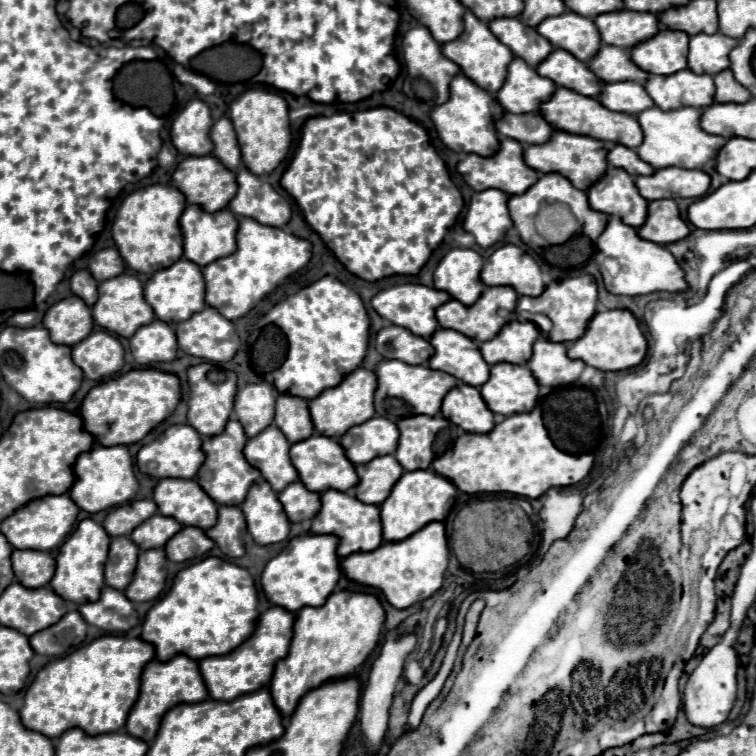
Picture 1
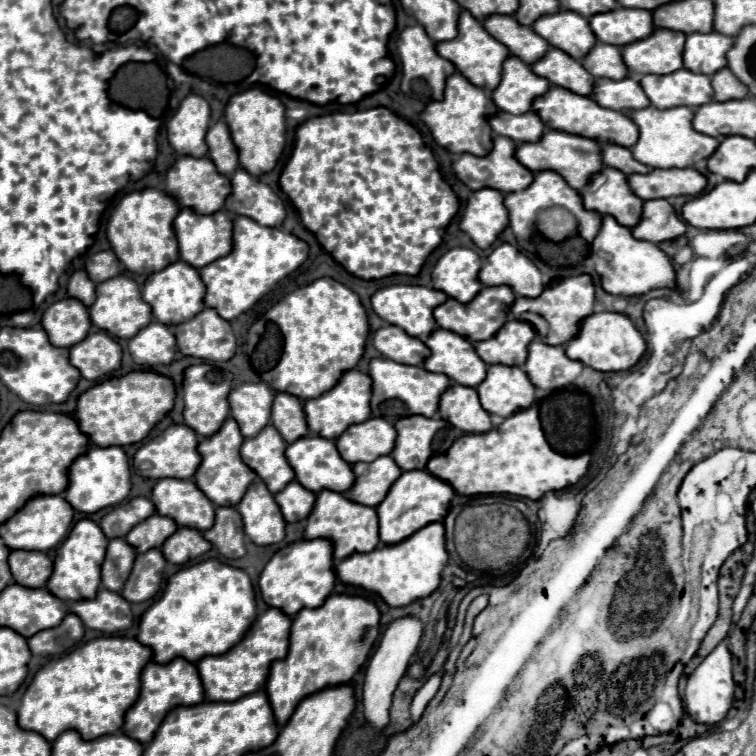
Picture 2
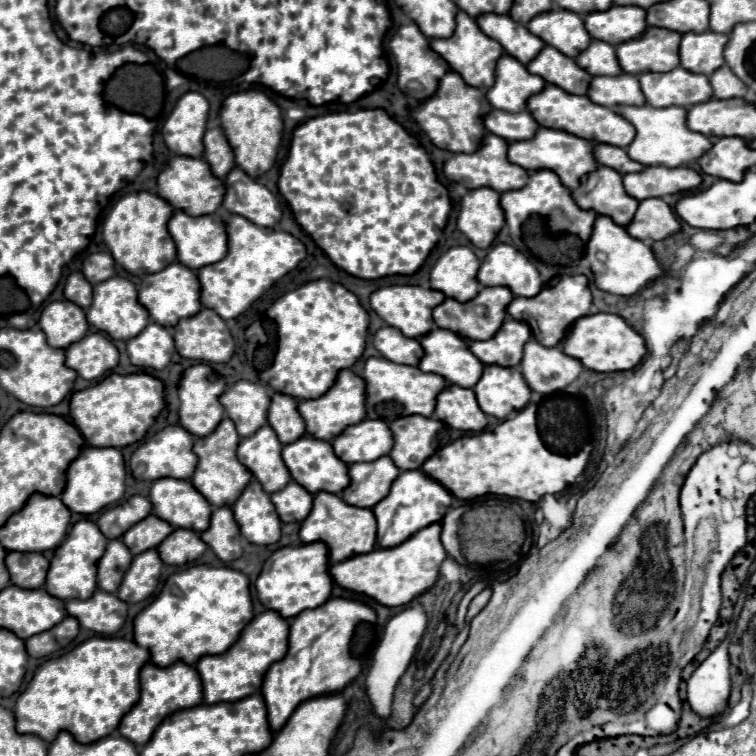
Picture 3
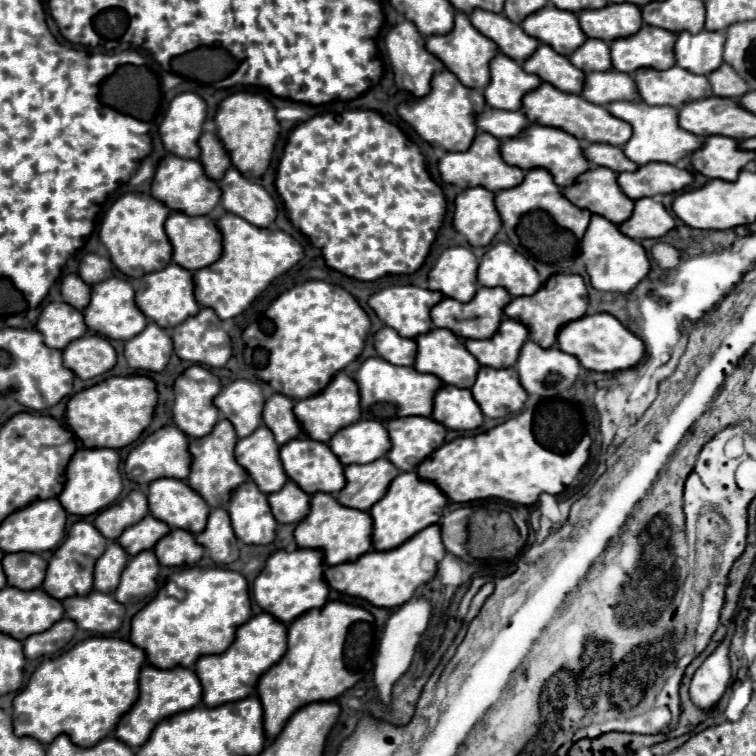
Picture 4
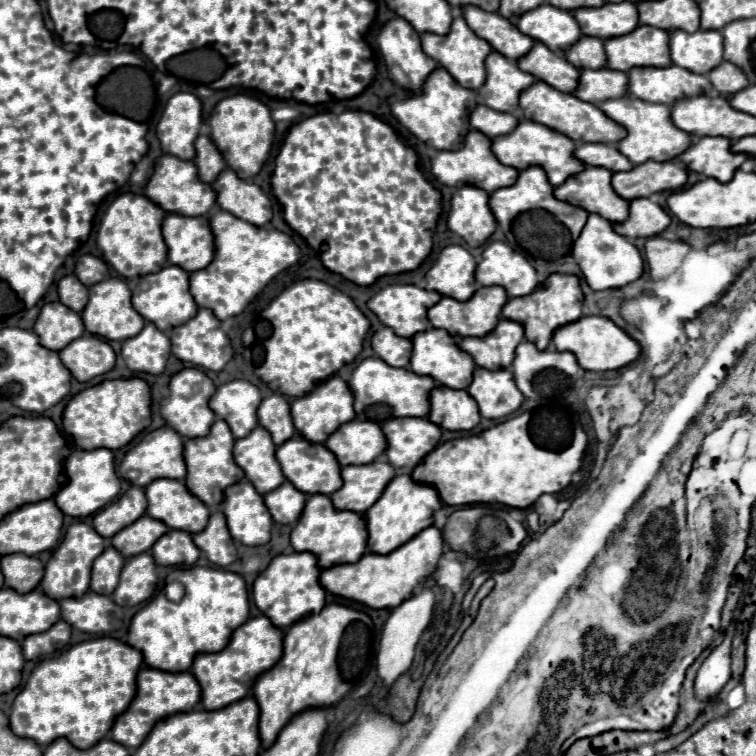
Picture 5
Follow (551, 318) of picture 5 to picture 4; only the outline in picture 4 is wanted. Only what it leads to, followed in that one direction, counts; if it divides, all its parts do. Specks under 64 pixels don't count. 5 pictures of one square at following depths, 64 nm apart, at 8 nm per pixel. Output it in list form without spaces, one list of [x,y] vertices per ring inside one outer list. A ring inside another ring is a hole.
[[[556,274],[548,278],[548,282],[536,294],[512,298],[512,302],[504,308],[504,314],[528,326],[530,338],[536,344],[540,344],[542,348],[550,348],[556,342],[560,328],[564,328],[572,320],[582,318],[586,314],[586,308],[588,308],[588,292],[584,278],[578,274]]]

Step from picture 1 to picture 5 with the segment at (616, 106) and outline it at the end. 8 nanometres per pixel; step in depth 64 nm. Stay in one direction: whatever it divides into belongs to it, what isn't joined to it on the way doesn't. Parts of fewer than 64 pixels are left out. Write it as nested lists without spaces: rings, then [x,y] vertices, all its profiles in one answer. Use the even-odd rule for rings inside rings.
[[[610,68],[582,70],[576,96],[592,104],[628,96],[628,74]]]

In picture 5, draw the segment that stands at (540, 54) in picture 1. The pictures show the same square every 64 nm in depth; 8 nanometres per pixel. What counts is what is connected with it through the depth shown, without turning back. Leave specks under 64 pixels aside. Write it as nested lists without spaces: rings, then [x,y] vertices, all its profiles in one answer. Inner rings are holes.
[[[466,6],[464,18],[480,38],[488,40],[496,52],[500,52],[510,60],[526,56],[534,44],[530,36],[524,36],[514,24],[504,20],[498,12],[494,14],[494,12],[484,12],[482,8],[476,6]]]

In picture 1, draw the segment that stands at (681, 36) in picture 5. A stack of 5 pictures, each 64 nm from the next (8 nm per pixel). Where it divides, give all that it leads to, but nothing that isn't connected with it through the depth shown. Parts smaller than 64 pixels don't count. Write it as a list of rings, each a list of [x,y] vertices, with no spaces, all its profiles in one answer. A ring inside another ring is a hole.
[[[696,34],[690,38],[690,52],[688,52],[688,68],[696,74],[718,74],[730,68],[728,52],[736,48],[738,40],[716,34]]]

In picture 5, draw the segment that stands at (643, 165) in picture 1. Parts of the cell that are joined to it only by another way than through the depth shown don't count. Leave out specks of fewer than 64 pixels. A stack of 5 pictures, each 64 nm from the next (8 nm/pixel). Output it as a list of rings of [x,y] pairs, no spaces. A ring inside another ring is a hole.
[[[580,144],[576,148],[576,158],[586,166],[602,166],[612,172],[634,168],[634,164],[624,154],[620,154],[614,144]]]

